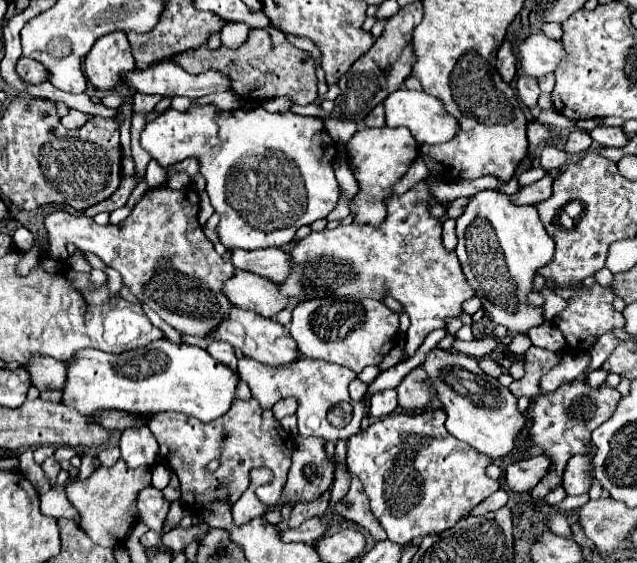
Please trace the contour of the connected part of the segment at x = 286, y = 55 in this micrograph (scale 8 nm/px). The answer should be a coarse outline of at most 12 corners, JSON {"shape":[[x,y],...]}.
{"shape":[[277,28],[237,50],[177,54],[191,74],[219,70],[243,100],[317,98],[311,56]]}

